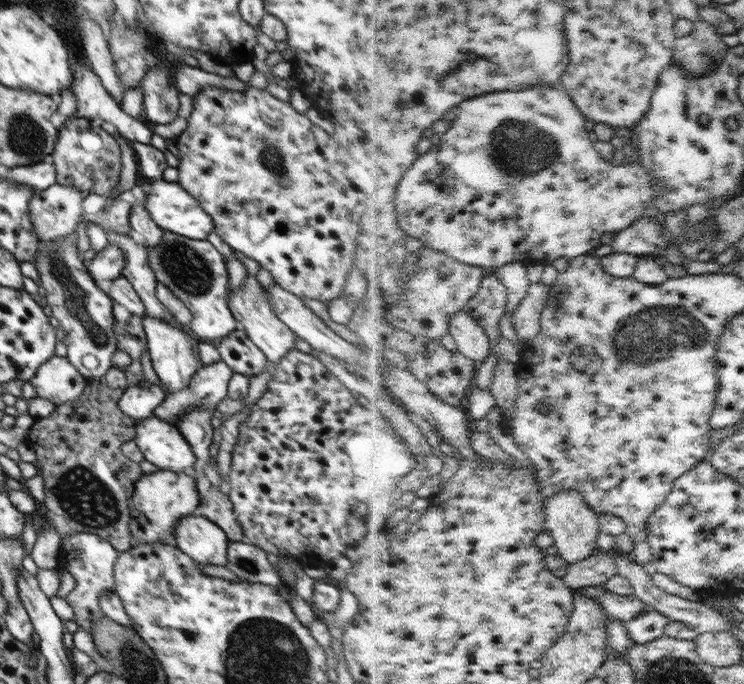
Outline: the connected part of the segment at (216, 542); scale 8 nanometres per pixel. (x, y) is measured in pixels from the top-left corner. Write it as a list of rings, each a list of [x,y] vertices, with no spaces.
[[[191,515],[175,527],[176,547],[200,566],[228,565],[229,539],[224,530],[204,516]]]

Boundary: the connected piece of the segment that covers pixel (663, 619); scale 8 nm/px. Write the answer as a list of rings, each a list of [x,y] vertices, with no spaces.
[[[646,607],[646,611],[627,623],[628,632],[638,645],[649,644],[664,637],[670,617],[657,608]]]

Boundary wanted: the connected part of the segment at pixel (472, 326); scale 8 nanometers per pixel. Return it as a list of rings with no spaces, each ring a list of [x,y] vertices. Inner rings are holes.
[[[460,311],[450,319],[451,334],[456,340],[458,350],[472,357],[478,364],[486,362],[493,352],[491,336],[487,328],[472,316],[470,311]]]

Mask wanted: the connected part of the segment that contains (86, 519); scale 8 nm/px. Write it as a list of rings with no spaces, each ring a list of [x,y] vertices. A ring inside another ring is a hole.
[[[110,367],[104,375],[100,377],[92,377],[86,380],[86,386],[82,391],[82,394],[70,402],[64,404],[56,405],[54,411],[44,418],[36,419],[35,423],[30,427],[30,430],[27,432],[27,437],[25,438],[26,444],[35,450],[36,453],[36,462],[35,466],[39,469],[39,474],[44,478],[44,488],[46,498],[44,498],[44,506],[46,506],[46,521],[49,522],[52,526],[58,530],[59,536],[61,539],[67,538],[68,534],[75,534],[76,532],[92,532],[97,536],[100,536],[103,540],[108,540],[109,544],[112,544],[113,548],[116,548],[116,551],[126,551],[130,550],[131,545],[131,533],[128,531],[131,523],[131,510],[128,507],[128,501],[134,494],[134,485],[137,484],[138,479],[143,475],[142,469],[137,462],[134,462],[121,451],[122,444],[134,440],[136,436],[135,422],[126,416],[120,408],[118,408],[118,399],[122,396],[122,393],[127,389],[128,380],[124,372],[116,367]]]

